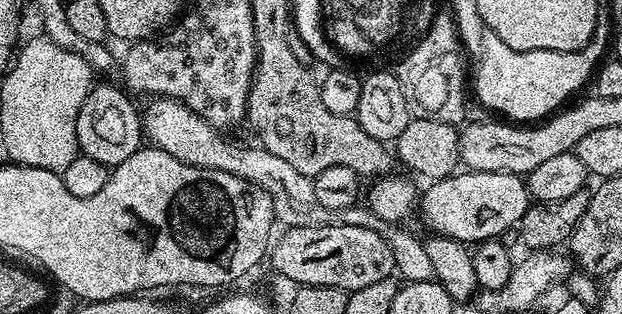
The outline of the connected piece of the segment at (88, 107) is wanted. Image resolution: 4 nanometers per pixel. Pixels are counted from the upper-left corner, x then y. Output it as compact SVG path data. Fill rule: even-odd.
M95 83L91 87L76 122L79 151L85 157L113 168L141 149L144 140L142 116L129 97L131 95L120 86Z

